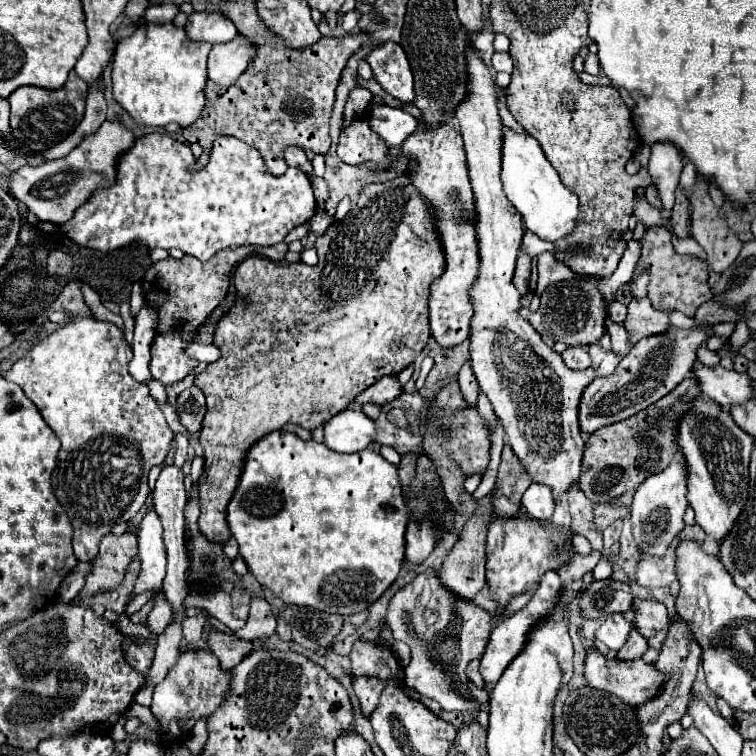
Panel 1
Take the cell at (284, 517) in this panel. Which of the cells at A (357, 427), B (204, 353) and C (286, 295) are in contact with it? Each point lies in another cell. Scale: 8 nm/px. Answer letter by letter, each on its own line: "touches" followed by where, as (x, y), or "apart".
A: touches (345, 452)
B: apart
C: touches (240, 476)

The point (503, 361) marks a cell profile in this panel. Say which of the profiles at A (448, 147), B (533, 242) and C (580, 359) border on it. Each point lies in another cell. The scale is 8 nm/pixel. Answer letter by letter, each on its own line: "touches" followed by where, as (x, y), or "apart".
A: touches (474, 226)
B: touches (521, 240)
C: touches (571, 367)

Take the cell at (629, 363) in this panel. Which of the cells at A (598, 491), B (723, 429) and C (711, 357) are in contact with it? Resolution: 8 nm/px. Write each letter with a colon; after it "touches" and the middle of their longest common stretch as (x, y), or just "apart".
A: touches (641, 409)
B: apart
C: touches (697, 349)

